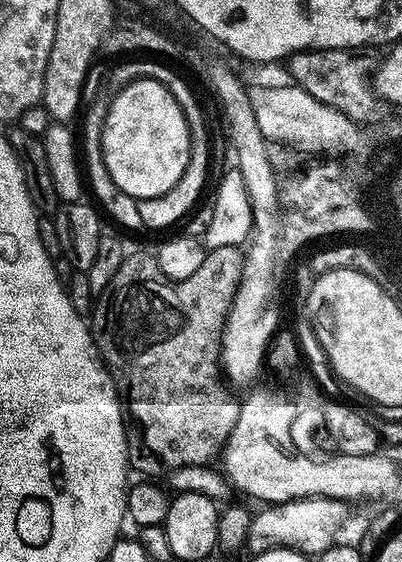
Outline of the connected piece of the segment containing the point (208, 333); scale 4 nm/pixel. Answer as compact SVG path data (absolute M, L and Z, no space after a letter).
M239 246L214 247L205 254L202 266L191 277L174 280L164 276L162 269L158 269L155 258L151 254L129 254L122 261L122 265L118 265L118 273L114 273L114 277L108 285L106 292L108 300L104 303L104 324L101 325L100 331L98 327L98 334L95 336L96 347L100 351L100 356L102 356L104 362L114 372L119 394L126 404L127 414L131 418L133 415L140 422L140 431L144 434L144 443L148 446L149 453L157 455L168 466L168 469L203 467L211 464L213 462L211 459L219 460L224 447L228 444L230 433L234 433L234 425L240 416L241 400L239 398L235 399L228 392L229 384L222 378L221 339L227 325L228 315L231 313L232 302L235 301L236 291L239 289L243 277L244 257L245 252Z

